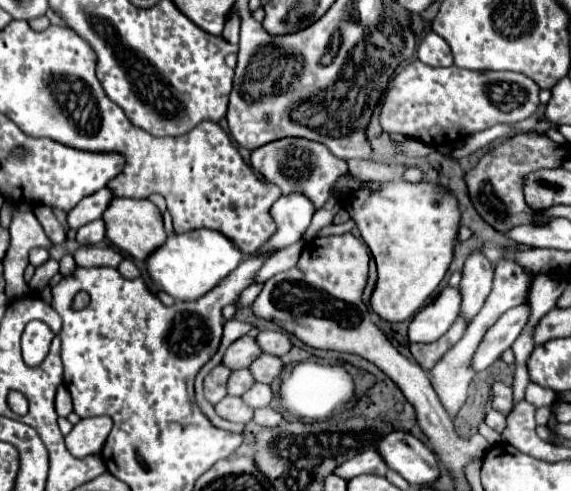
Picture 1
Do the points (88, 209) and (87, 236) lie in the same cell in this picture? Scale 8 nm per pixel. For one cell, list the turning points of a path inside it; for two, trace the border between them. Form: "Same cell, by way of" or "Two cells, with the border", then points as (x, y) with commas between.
Two cells, with the border (77, 230), (80, 227), (83, 227), (84, 225), (87, 225), (88, 223), (95, 221), (96, 219), (102, 218)

